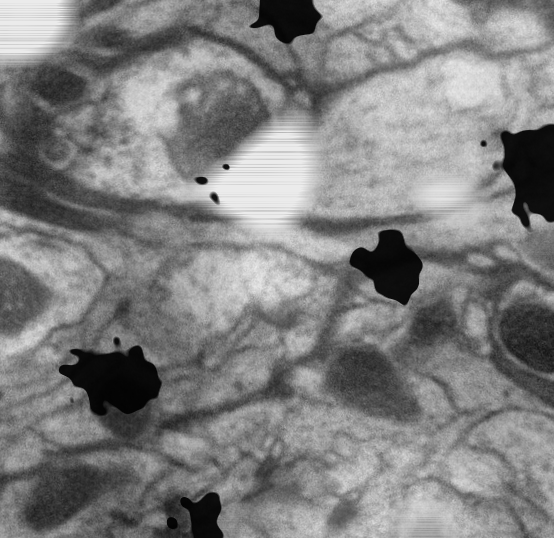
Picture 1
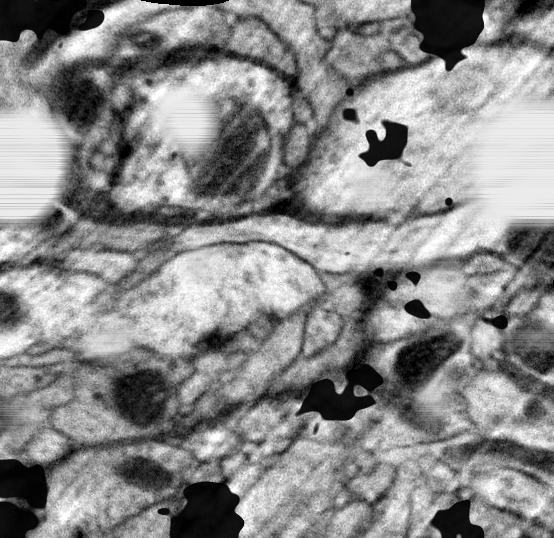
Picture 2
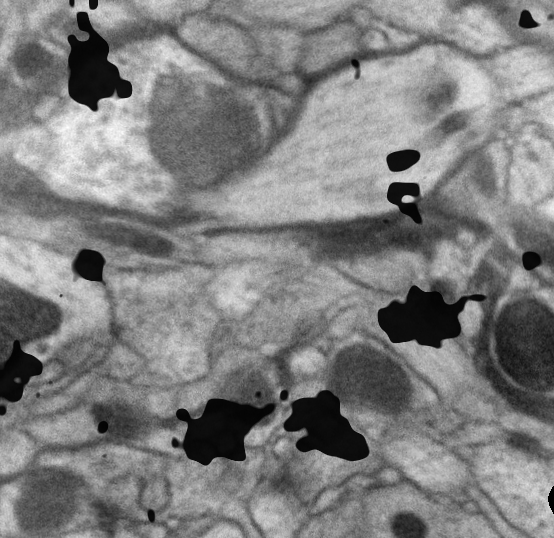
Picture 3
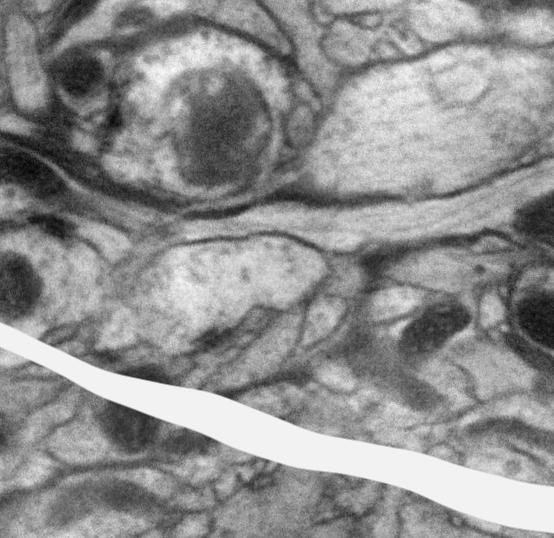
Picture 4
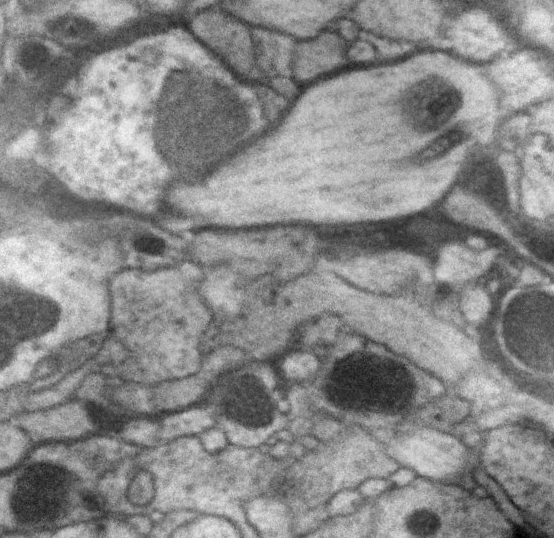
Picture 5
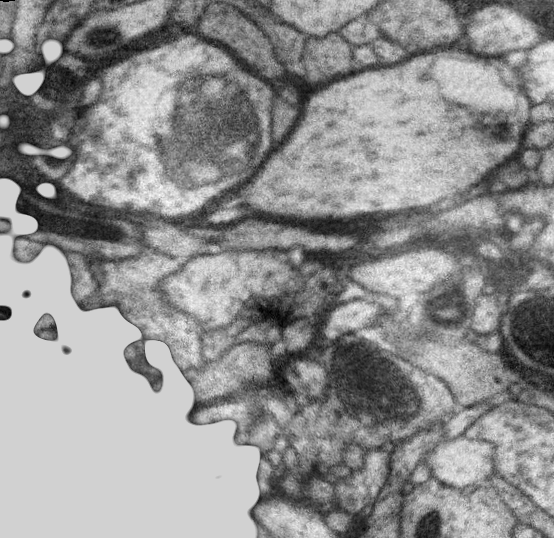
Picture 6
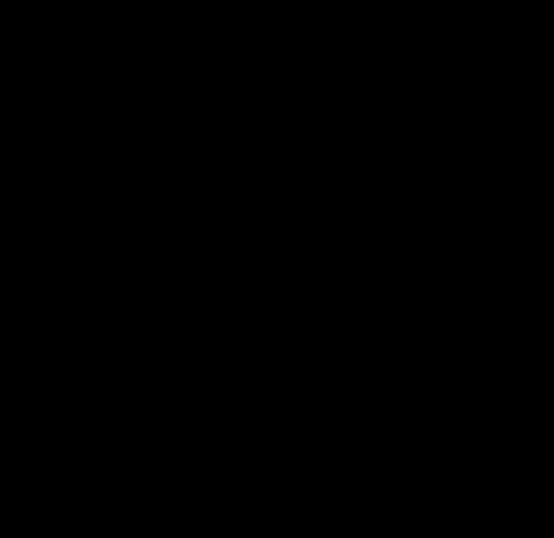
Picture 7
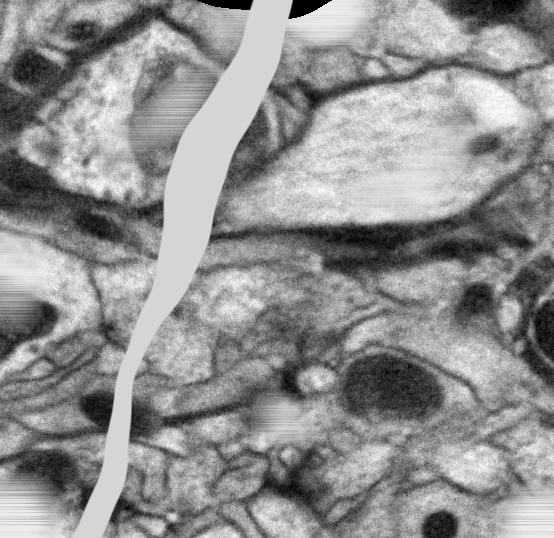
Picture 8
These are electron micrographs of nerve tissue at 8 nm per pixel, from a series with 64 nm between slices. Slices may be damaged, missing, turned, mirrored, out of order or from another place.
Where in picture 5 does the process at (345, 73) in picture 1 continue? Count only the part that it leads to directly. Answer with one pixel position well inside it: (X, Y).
(311, 59)

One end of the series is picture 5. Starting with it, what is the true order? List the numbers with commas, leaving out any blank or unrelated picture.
5, 3, 8, 6, 1, 4, 2

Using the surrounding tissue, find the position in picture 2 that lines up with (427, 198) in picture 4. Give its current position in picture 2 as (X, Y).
(415, 218)

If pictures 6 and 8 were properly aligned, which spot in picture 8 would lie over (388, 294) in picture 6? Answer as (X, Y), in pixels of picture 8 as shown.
(418, 304)

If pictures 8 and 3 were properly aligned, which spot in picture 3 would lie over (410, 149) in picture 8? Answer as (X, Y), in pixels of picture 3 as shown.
(392, 129)

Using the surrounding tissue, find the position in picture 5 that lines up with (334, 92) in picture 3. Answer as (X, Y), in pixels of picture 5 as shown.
(326, 100)

